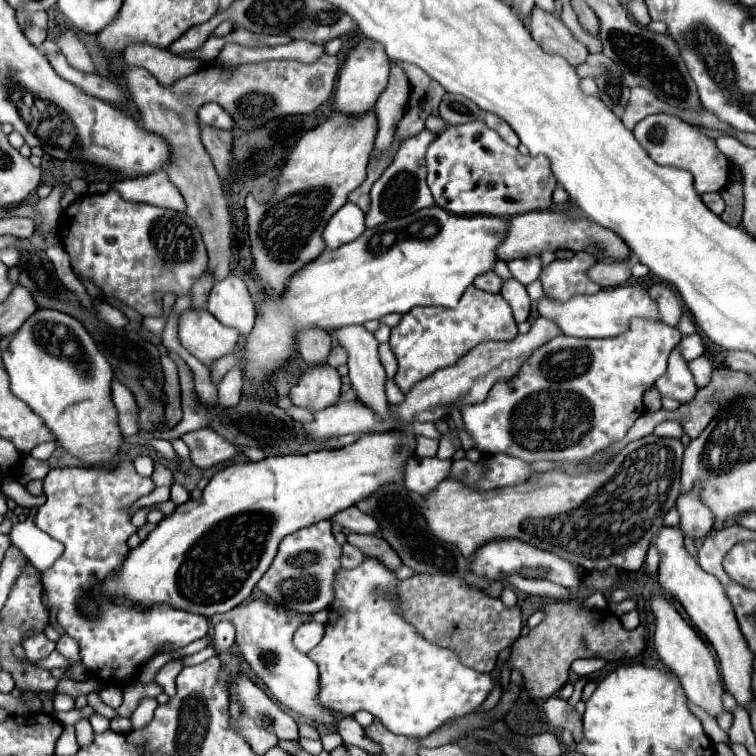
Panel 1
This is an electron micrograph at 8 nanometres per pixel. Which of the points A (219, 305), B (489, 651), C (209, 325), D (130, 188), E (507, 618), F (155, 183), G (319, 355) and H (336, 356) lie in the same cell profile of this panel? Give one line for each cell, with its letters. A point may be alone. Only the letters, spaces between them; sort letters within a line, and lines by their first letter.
A
B E
C
D F
G
H

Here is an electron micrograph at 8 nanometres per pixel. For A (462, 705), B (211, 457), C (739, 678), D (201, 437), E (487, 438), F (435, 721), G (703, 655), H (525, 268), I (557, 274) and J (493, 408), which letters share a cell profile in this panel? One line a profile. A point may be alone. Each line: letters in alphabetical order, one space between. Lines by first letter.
A F
B D
C
E J
G
H
I

